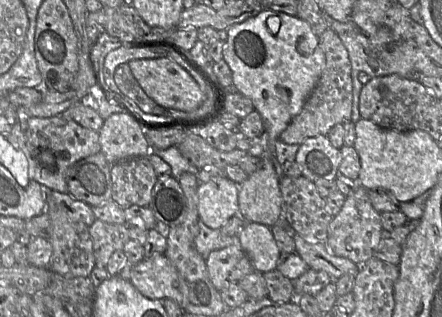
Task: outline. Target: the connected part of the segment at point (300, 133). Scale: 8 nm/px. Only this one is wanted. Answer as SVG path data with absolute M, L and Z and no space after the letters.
M327 29L319 36L319 44L325 54L325 68L302 110L280 134L279 140L286 144L300 145L307 138L327 135L336 124L351 121L353 104L353 81L348 51L339 36Z

